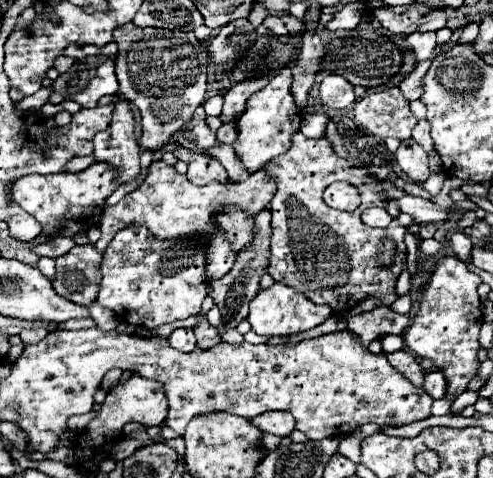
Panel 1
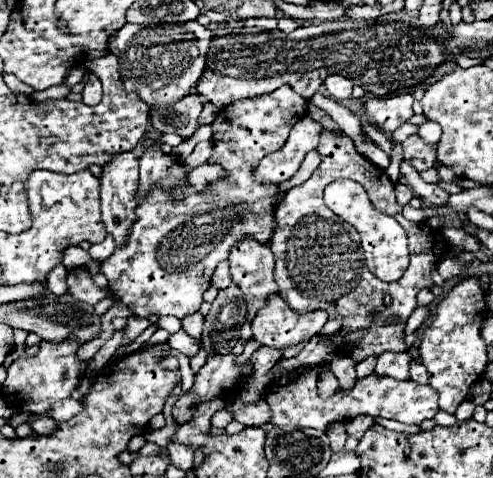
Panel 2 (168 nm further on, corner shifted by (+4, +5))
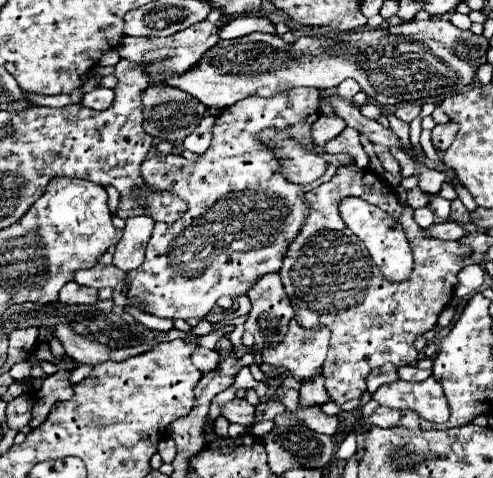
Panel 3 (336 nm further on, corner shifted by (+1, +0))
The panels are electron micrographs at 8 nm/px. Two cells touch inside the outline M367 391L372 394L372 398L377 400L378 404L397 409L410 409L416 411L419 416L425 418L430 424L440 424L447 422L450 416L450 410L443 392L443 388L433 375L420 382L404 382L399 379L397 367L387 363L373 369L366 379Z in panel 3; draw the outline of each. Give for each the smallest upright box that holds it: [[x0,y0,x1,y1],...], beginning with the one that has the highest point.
[[366,363,398,395],[372,375,450,425]]

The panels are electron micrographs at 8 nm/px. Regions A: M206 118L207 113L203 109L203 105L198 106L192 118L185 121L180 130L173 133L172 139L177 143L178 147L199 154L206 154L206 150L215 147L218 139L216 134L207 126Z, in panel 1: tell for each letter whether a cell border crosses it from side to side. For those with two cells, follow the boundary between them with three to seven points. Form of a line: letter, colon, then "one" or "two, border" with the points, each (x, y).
A: one

